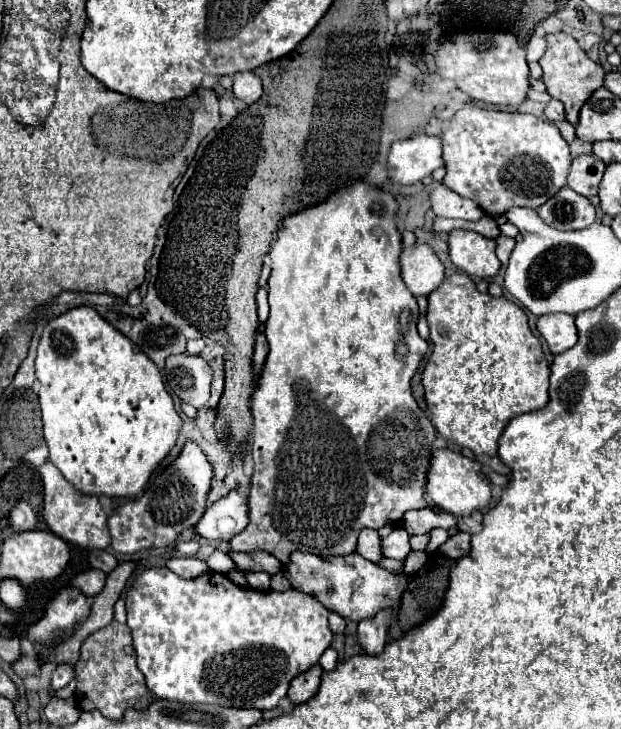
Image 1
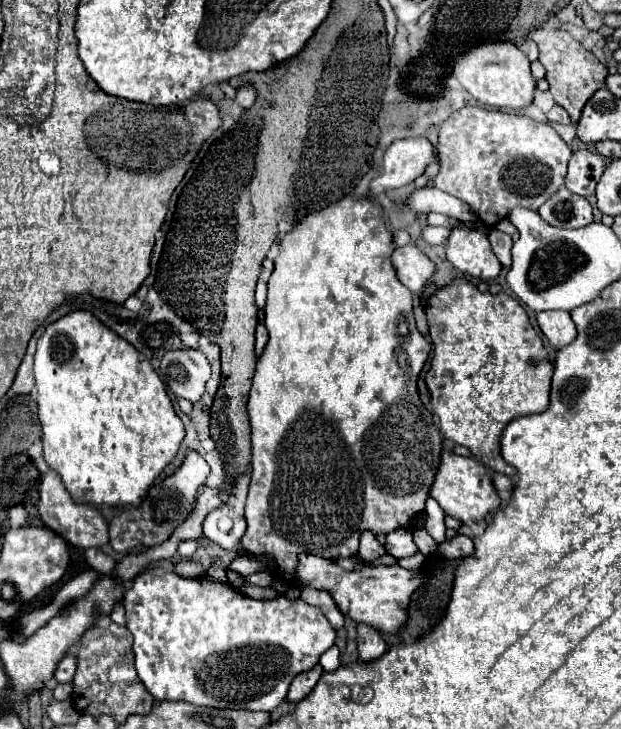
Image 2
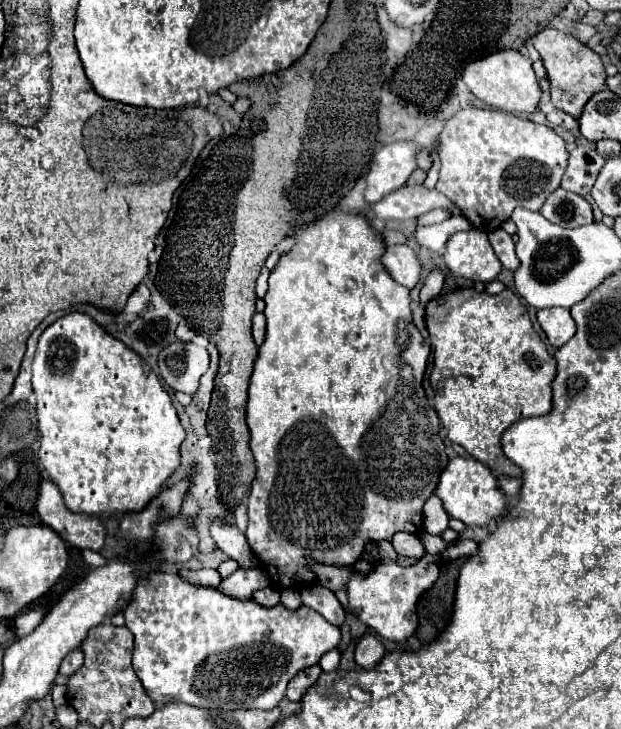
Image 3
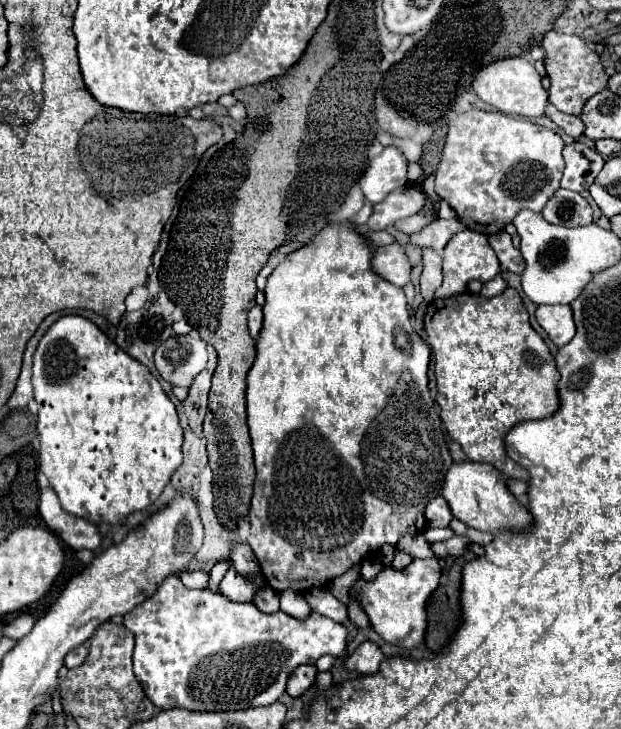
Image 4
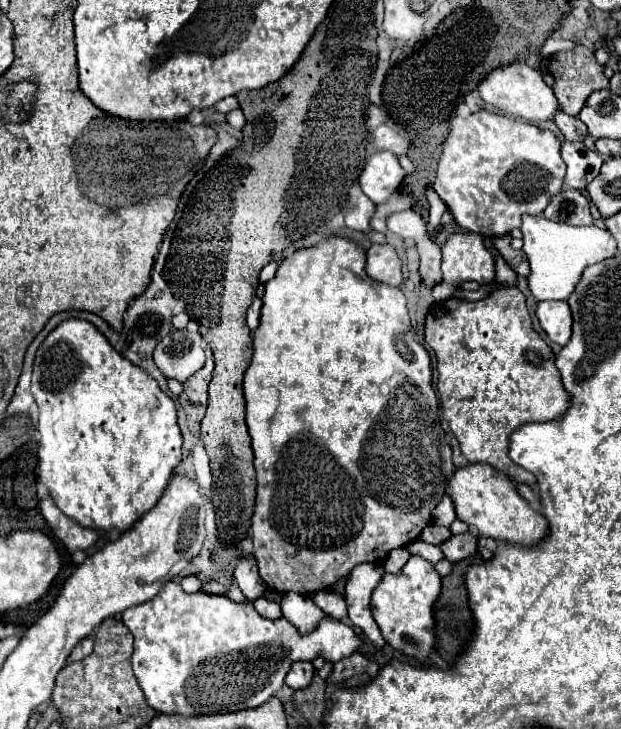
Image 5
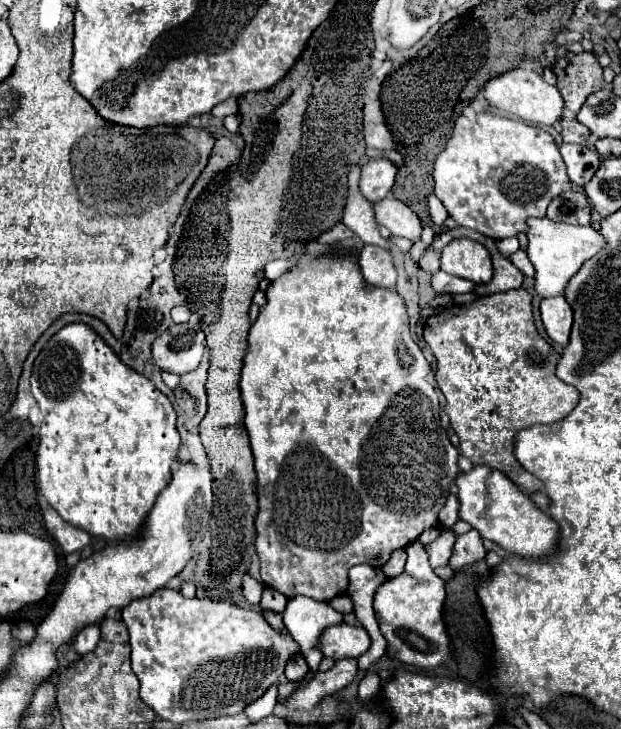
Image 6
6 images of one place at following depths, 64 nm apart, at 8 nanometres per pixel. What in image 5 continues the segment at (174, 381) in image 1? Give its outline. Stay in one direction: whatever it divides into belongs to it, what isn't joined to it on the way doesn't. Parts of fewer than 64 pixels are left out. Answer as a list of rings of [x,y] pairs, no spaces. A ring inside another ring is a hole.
[[[174,330],[156,346],[154,362],[166,378],[186,382],[206,362],[204,340],[200,334],[190,336],[186,330]]]

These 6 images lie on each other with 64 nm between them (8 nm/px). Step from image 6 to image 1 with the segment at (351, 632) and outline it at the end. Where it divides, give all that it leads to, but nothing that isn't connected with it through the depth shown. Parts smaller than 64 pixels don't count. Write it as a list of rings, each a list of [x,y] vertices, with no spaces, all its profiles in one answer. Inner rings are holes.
[[[150,568],[142,572],[130,588],[126,612],[138,668],[148,688],[158,698],[176,702],[258,710],[276,708],[286,696],[290,682],[318,662],[334,636],[328,628],[328,610],[316,598],[296,588],[286,592],[242,588],[220,572],[206,572],[194,580],[186,580],[168,572],[168,568]]]

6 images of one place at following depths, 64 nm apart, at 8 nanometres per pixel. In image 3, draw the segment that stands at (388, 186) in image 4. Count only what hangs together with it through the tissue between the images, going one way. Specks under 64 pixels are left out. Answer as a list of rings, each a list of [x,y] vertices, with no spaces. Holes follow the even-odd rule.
[[[404,140],[382,146],[382,150],[372,160],[372,168],[366,178],[366,202],[374,204],[386,194],[402,188],[410,174],[418,168],[416,156],[420,152],[422,146]]]

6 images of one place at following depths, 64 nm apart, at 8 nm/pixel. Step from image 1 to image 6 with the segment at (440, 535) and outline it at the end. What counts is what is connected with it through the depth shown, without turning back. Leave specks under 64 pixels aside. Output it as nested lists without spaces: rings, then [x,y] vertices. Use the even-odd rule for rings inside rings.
[[[454,494],[448,496],[444,508],[442,508],[440,514],[438,514],[438,520],[440,520],[440,524],[442,524],[444,528],[452,528],[452,524],[458,520],[458,500],[456,500]]]

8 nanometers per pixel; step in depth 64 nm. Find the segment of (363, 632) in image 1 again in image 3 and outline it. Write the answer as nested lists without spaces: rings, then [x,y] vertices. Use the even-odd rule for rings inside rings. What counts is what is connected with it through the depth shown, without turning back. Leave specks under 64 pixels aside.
[[[364,634],[364,636],[360,638],[360,642],[356,644],[356,654],[354,654],[354,658],[356,658],[356,664],[358,664],[358,666],[362,666],[362,668],[372,668],[376,662],[382,660],[384,652],[386,652],[386,650],[384,650],[382,642],[380,642],[376,636]]]

